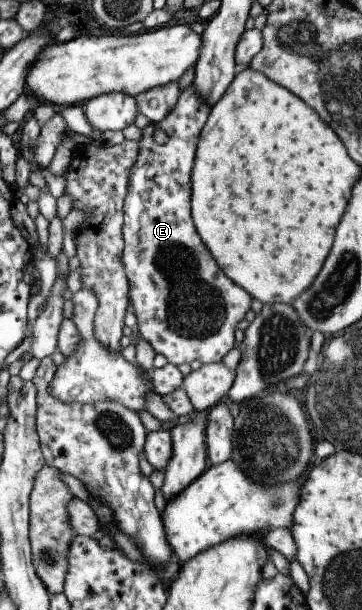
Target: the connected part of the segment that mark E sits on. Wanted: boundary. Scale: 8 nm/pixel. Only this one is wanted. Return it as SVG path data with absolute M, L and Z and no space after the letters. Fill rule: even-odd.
M189 84L182 91L178 92L178 98L171 111L167 113L161 121L157 123L149 122L148 125L141 130L140 138L136 141L138 145L138 152L135 156L134 164L130 167L128 175L125 197L122 201L122 264L125 272L125 277L128 281L128 301L129 310L135 315L138 335L143 341L149 343L153 348L154 353L161 353L169 364L175 367L180 363L191 363L193 359L197 359L202 364L219 362L220 359L233 347L233 333L235 333L235 325L243 319L243 315L249 309L251 303L250 295L241 289L237 284L234 284L223 272L219 269L217 262L209 253L209 250L203 245L199 235L195 231L191 216L190 216L190 173L192 168L192 161L194 158L194 151L196 148L196 141L198 140L200 131L206 122L210 107L203 101L194 90L194 85ZM154 129L161 129L165 131L169 137L167 143L164 145L156 145L151 139Z

